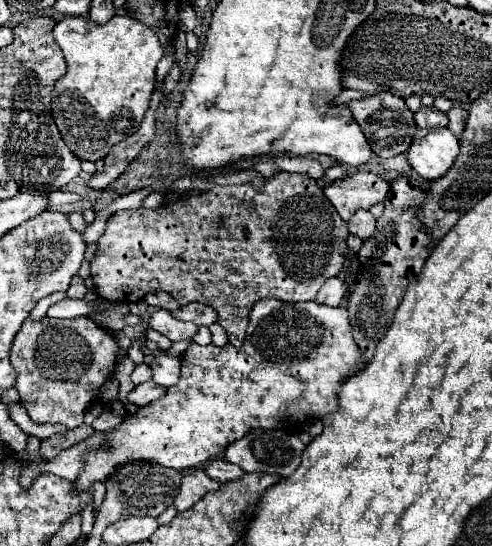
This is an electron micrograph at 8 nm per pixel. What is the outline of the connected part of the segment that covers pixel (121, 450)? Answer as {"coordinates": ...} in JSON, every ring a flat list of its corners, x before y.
{"coordinates":[[264,298,254,304,250,310,248,334,240,348,230,344,222,348,214,344,190,344,180,360,180,382,166,388,166,394,158,398,158,402,134,412,128,422,110,434,108,442,96,454,86,458,80,478,74,482,76,490,86,490,92,482,106,480,120,464,148,460,166,468,184,470,216,458,230,442,242,438,250,428,284,428,284,424,296,424,308,418,324,418,338,408,338,386,362,368,358,366,362,364,360,350,352,338,348,310,344,306,330,308,316,302,288,304,276,298]]}

